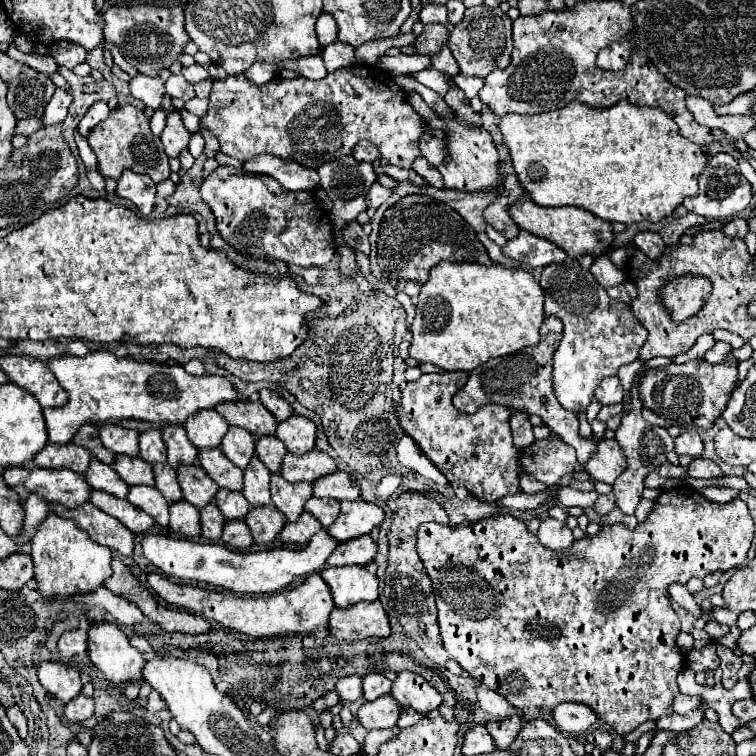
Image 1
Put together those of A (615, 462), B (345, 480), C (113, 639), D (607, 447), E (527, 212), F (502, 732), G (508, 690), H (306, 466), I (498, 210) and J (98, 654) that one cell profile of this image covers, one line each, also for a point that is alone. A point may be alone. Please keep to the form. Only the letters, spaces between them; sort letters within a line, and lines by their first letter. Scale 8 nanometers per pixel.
A D
B
C J
E
F
G
H
I

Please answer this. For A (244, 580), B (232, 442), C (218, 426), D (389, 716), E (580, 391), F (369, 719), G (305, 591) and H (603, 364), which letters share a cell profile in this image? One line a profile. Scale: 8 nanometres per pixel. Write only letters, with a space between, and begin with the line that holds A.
A
B
C
D F
E H
G

